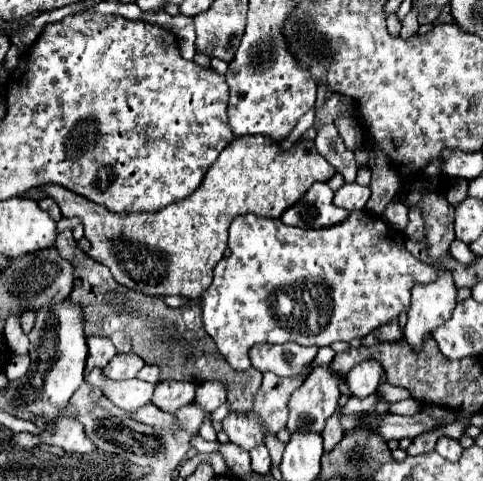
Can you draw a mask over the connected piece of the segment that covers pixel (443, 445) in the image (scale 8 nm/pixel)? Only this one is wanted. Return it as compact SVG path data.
M440 437L440 439L436 441L436 451L438 451L442 457L450 459L450 461L458 461L460 455L462 455L462 445L460 445L458 439Z

